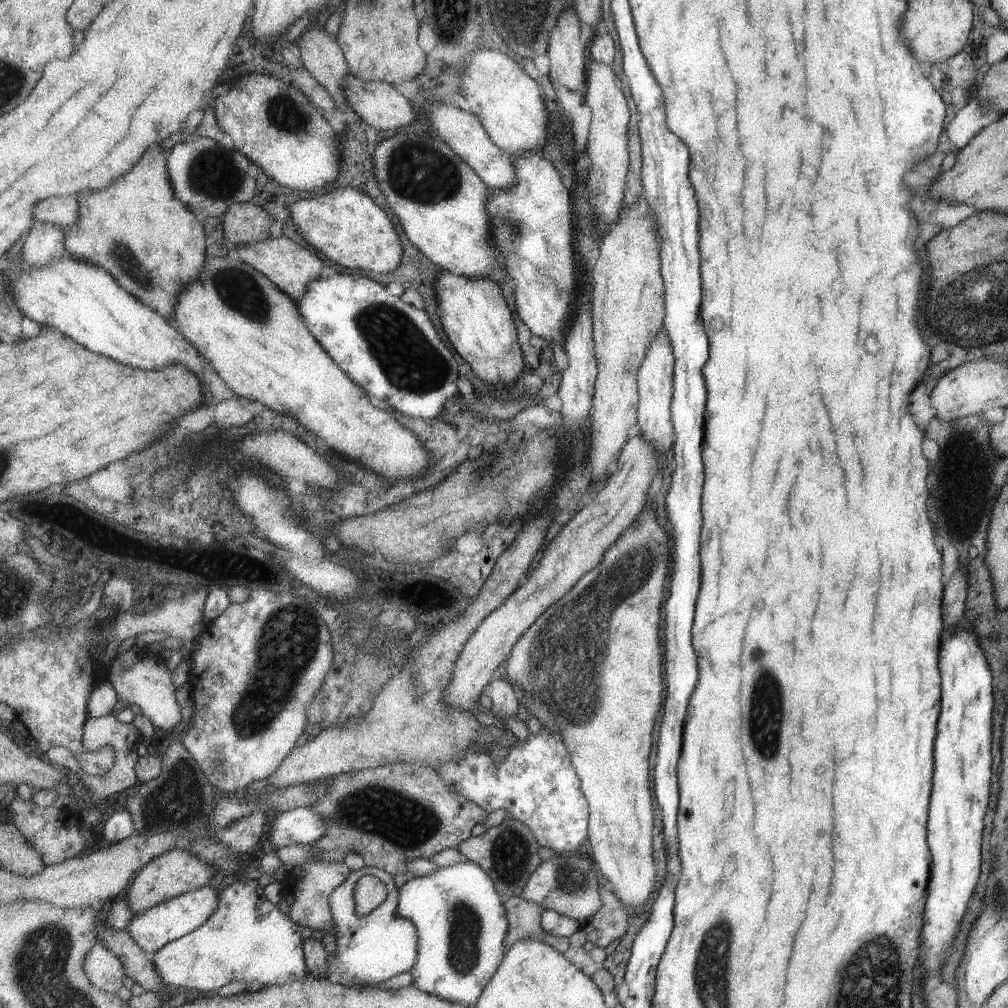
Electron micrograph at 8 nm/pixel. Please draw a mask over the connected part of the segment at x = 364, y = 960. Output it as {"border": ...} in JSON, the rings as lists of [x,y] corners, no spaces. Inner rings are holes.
{"border":[[[363,868],[359,872],[353,872],[349,876],[349,880],[345,884],[341,884],[333,896],[331,896],[331,908],[333,908],[333,916],[335,916],[335,924],[337,924],[337,932],[335,932],[335,938],[337,938],[337,950],[335,954],[329,956],[329,962],[327,962],[327,968],[329,972],[325,974],[327,980],[331,982],[339,982],[343,986],[349,986],[349,988],[375,988],[375,986],[381,986],[385,984],[387,980],[399,976],[399,974],[407,974],[415,968],[415,964],[419,962],[419,954],[421,954],[421,932],[417,928],[417,924],[405,916],[401,916],[401,890],[397,888],[395,884],[395,878],[393,874],[389,874],[387,870],[381,870],[381,868]],[[365,876],[377,876],[381,878],[387,888],[389,888],[389,898],[377,908],[373,910],[371,914],[363,916],[359,914],[357,910],[357,898],[355,898],[355,890],[357,890],[357,882]]]}

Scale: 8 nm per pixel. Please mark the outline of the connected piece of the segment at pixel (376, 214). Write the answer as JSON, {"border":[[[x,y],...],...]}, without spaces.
{"border":[[[337,188],[319,198],[299,200],[291,206],[291,212],[291,220],[297,224],[299,234],[335,264],[353,270],[391,274],[403,262],[403,238],[395,222],[385,208],[357,188]]]}

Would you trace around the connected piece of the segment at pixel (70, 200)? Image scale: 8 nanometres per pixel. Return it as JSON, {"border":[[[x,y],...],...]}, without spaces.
{"border":[[[73,196],[67,198],[49,198],[41,204],[37,204],[37,222],[47,222],[47,224],[57,224],[63,228],[77,226],[81,220],[79,212],[79,200]]]}

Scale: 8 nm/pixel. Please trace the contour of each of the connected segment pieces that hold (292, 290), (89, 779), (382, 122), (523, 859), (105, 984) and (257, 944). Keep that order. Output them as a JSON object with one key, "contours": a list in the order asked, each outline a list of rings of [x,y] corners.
{"contours":[[[[271,238],[267,242],[261,242],[261,244],[255,244],[255,246],[237,246],[237,254],[243,262],[255,266],[257,270],[261,270],[265,276],[269,276],[273,280],[273,284],[281,286],[285,292],[289,292],[297,302],[305,300],[305,296],[309,294],[309,288],[317,282],[317,280],[323,280],[327,278],[331,272],[329,268],[325,266],[323,258],[313,254],[311,250],[303,248],[301,244],[297,244],[295,240],[289,240],[289,238]]],[[[105,716],[105,718],[99,718],[99,720],[91,718],[91,720],[87,722],[87,726],[85,726],[85,752],[87,752],[87,750],[97,752],[97,750],[101,750],[101,748],[105,748],[105,746],[115,746],[115,754],[117,754],[115,766],[113,766],[105,776],[91,776],[91,774],[87,774],[87,772],[81,768],[81,764],[79,764],[79,754],[75,754],[75,752],[69,750],[69,748],[51,748],[51,750],[45,754],[45,760],[49,760],[51,764],[55,764],[55,766],[59,766],[59,768],[67,768],[67,770],[75,772],[77,778],[79,778],[79,782],[89,790],[89,794],[91,794],[91,804],[93,804],[93,806],[99,806],[101,802],[105,804],[113,794],[123,792],[123,790],[129,792],[131,788],[137,786],[137,782],[139,782],[137,762],[139,762],[139,758],[141,758],[141,756],[137,756],[137,748],[139,748],[141,742],[143,742],[143,738],[141,738],[141,732],[139,732],[139,728],[135,726],[135,722],[133,722],[133,724],[121,724],[115,716]]],[[[349,76],[343,86],[355,114],[383,132],[411,126],[417,118],[413,104],[391,82],[365,82]]],[[[507,816],[503,820],[503,824],[491,828],[491,830],[485,830],[481,836],[469,838],[459,846],[459,850],[465,854],[465,858],[469,862],[479,862],[495,878],[497,888],[505,898],[521,896],[525,892],[529,878],[543,864],[539,848],[541,848],[541,844],[539,844],[537,836],[533,834],[533,830],[527,824],[515,820],[513,816]]],[[[99,942],[95,948],[91,948],[85,958],[83,958],[85,966],[85,976],[87,980],[91,980],[91,986],[95,986],[97,990],[109,992],[109,994],[117,994],[123,988],[123,978],[127,976],[127,968],[121,962],[121,958],[117,958],[113,954],[113,950],[105,948],[103,942]]],[[[237,880],[227,886],[219,894],[217,912],[195,932],[159,950],[155,954],[155,966],[165,978],[165,986],[177,988],[179,992],[187,988],[199,992],[221,990],[237,978],[247,984],[259,982],[263,988],[271,988],[311,976],[301,924],[289,914],[283,914],[263,894],[257,880]]]]}

